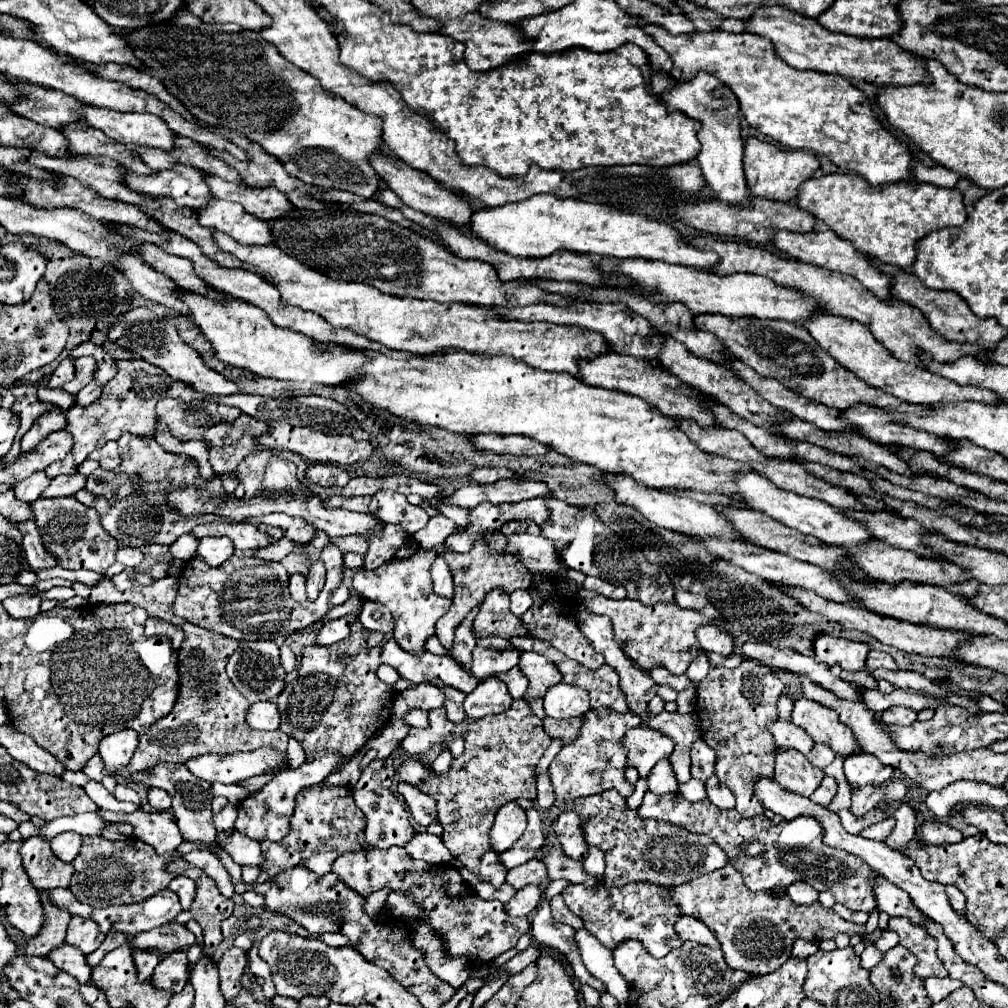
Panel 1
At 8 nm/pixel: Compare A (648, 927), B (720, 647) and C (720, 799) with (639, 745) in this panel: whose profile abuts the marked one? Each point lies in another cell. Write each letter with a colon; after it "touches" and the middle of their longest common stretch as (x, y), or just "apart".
A: apart
B: apart
C: apart

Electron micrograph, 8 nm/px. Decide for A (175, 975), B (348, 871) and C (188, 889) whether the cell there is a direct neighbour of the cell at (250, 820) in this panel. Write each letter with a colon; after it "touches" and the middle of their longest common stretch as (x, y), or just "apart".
A: apart
B: apart
C: apart

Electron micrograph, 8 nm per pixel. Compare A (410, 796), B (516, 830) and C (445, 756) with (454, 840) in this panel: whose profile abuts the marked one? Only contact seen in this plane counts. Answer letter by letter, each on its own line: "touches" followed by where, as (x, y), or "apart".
A: touches (433, 798)
B: touches (491, 825)
C: touches (448, 770)

